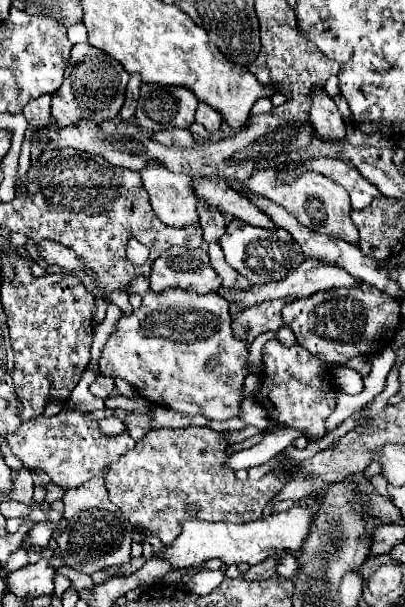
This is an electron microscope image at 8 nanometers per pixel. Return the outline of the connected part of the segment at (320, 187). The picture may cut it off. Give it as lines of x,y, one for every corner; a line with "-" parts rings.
271,167
271,169
263,169
263,171
255,171
251,175
251,179
239,183
239,181
229,181
231,187
239,187
245,185
249,191
255,191
259,195
265,195
267,199
275,201
277,205
285,207
295,219
299,219
301,225
305,225
311,231
329,235
329,237
337,237
343,239
351,245
359,243
359,233
357,227
353,225
349,213
351,213
351,203
349,203
349,193
339,187
337,183
333,183
331,179
325,179
319,173
305,173
301,177
297,177
297,181
283,185
277,181
277,169
279,167

